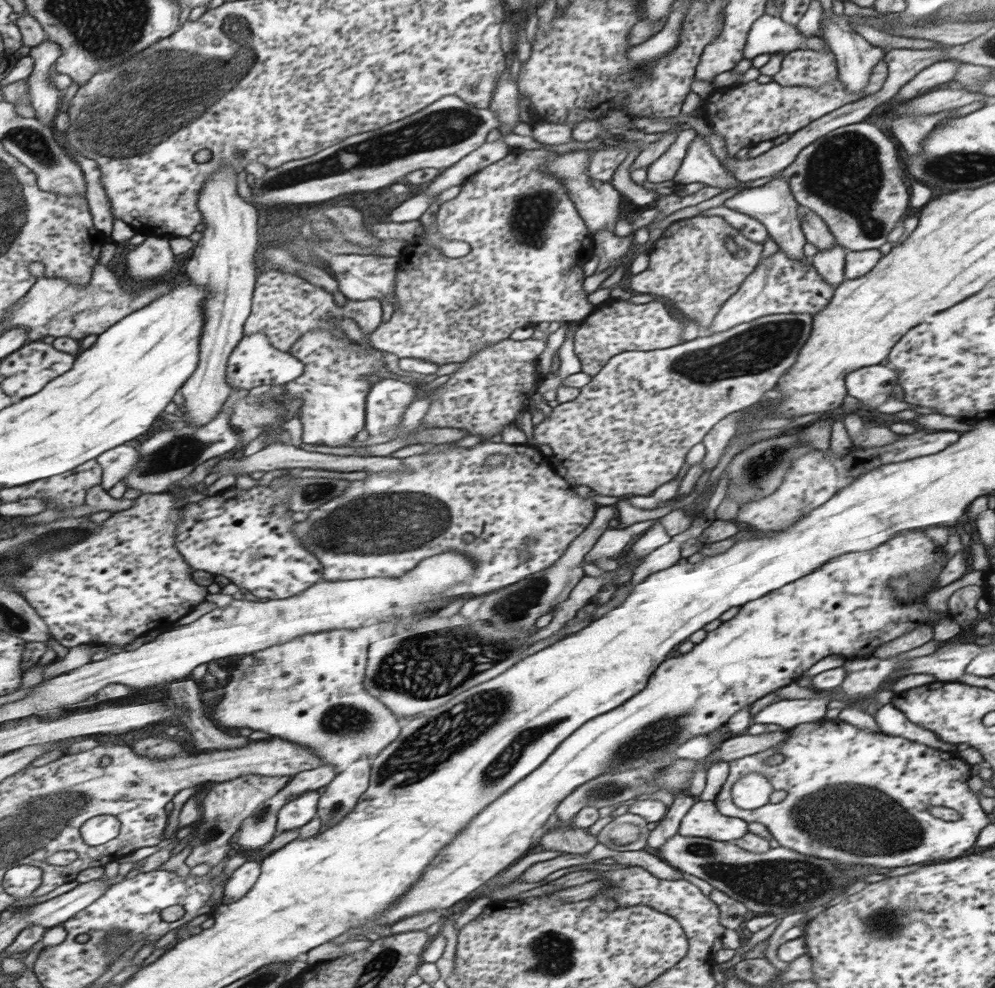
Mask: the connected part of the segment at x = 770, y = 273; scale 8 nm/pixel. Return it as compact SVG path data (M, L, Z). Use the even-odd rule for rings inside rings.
M777 250L774 254L761 260L761 264L749 274L748 278L740 285L740 288L720 306L713 319L713 324L707 329L699 331L699 336L713 336L719 332L725 332L733 326L746 323L756 318L770 314L813 314L819 313L825 305L829 304L835 286L829 285L812 266L809 257L793 260L783 250Z

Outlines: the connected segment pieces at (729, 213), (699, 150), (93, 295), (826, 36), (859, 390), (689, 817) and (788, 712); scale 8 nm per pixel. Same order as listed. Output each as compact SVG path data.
M723 205L701 211L698 215L720 216L727 224L731 225L731 227L735 228L735 230L739 231L741 235L751 242L763 244L767 240L768 232L758 220Z
M695 134L693 140L687 146L687 152L678 166L673 181L676 184L701 184L727 190L737 182L733 175L729 175L725 167L721 167L718 158L713 156L711 148L705 144L705 138L701 134Z
M100 261L93 268L91 282L87 286L71 284L67 278L41 277L36 285L5 315L5 330L25 328L29 330L29 342L37 342L37 338L74 338L81 340L91 334L100 335L117 322L149 306L169 294L173 284L155 282L152 286L133 286L133 277L125 278L125 274L117 274L113 266L105 267Z
M829 14L829 17L823 21L823 36L821 39L827 44L829 52L834 56L839 81L843 83L846 92L851 94L851 98L857 100L857 97L865 96L863 87L867 85L871 68L882 59L884 53L881 48L872 46L858 33L849 29L848 21L849 19L843 14Z
M880 364L851 370L845 378L849 396L874 410L887 402L895 384L897 373Z
M696 800L681 817L677 833L729 842L741 838L745 832L747 823L744 820L719 814L713 801Z
M833 694L823 698L811 698L811 700L778 700L775 704L769 704L751 718L751 722L759 724L777 724L783 728L794 728L803 722L816 722L823 718L821 710L827 709L829 700Z

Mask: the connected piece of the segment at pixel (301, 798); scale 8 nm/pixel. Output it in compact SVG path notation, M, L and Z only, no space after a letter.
M309 790L291 798L291 802L287 802L279 812L278 834L308 825L317 816L320 798L318 790Z

